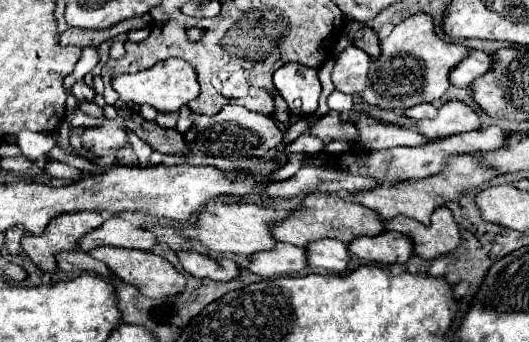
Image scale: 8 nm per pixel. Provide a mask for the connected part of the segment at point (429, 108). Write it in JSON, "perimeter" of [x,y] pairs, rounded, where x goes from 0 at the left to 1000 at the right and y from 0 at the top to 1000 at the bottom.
{"perimeter":[[[800,301],[800,307],[784,307],[784,313],[769,319],[766,336],[784,348],[784,354],[792,354],[792,348],[819,348],[819,342],[826,342],[826,313],[815,307],[815,301]]]}

